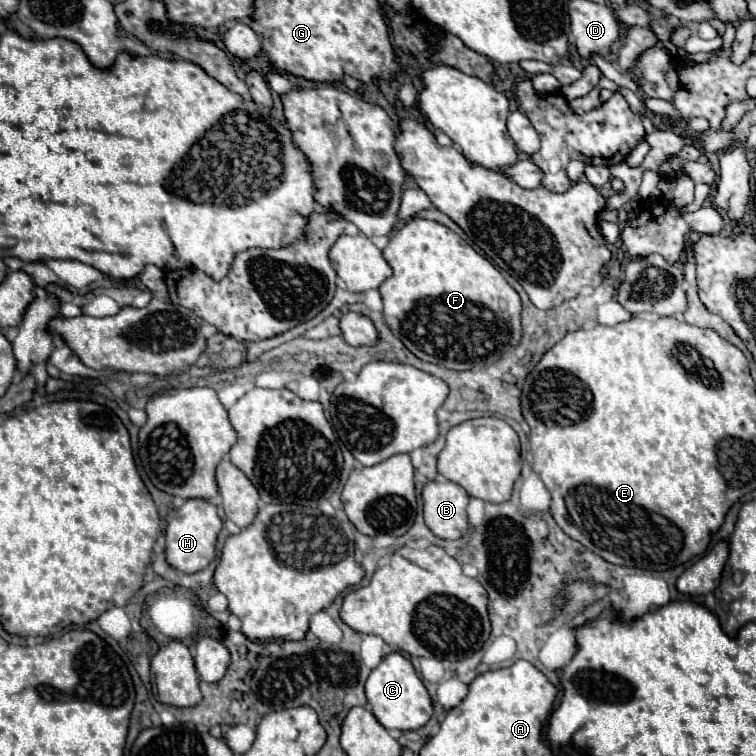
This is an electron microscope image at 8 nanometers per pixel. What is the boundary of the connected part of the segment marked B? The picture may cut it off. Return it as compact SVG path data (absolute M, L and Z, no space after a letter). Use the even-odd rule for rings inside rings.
M429 482L423 490L423 516L429 530L447 540L459 540L469 530L469 494L455 482Z

